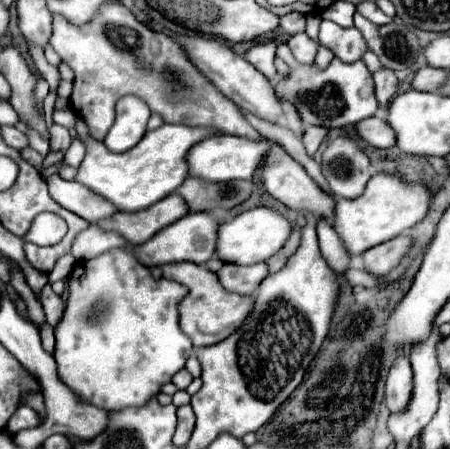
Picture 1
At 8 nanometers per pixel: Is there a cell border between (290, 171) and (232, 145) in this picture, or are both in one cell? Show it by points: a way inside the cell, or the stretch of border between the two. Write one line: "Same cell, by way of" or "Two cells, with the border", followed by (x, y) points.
Two cells, with the border (257, 176), (257, 170), (259, 169), (259, 166), (261, 166), (263, 158), (267, 155), (268, 152), (268, 144), (265, 141), (262, 141)

